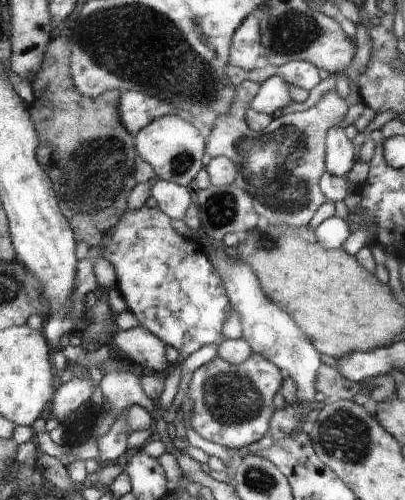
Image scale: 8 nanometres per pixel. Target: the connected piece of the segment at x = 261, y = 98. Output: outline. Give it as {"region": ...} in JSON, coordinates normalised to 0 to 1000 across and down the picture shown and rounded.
{"region":[[[677,150],[642,170],[615,216],[672,234],[689,234],[701,228],[696,220],[716,204],[721,204],[721,196],[716,180],[711,180],[711,164],[696,152]]]}

